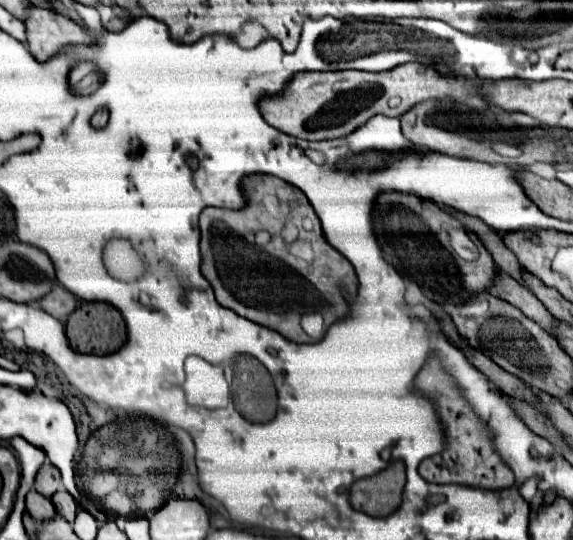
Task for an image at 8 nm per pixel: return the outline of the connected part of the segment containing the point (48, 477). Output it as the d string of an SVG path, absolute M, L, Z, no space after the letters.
M44 463L42 469L38 471L36 475L36 481L34 481L34 489L44 495L44 497L52 497L56 491L62 489L62 477L60 477L60 471L50 465L50 463Z

